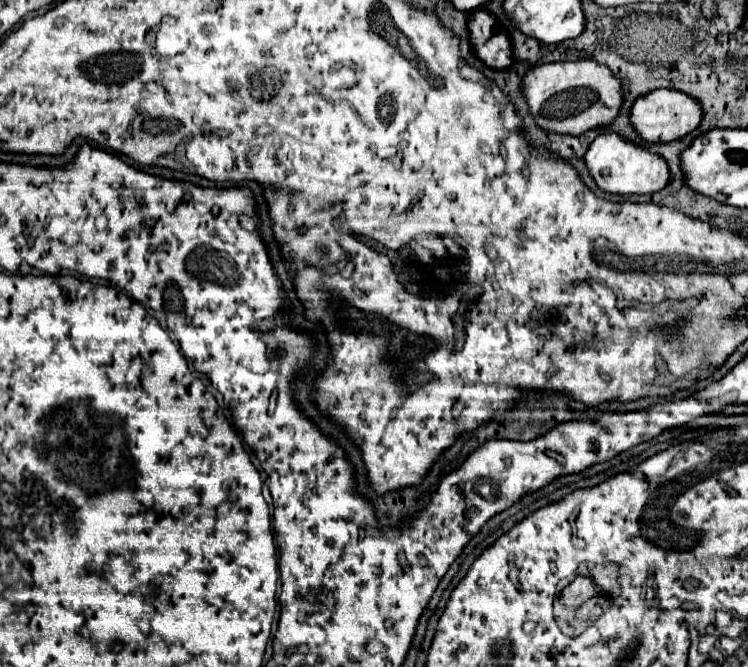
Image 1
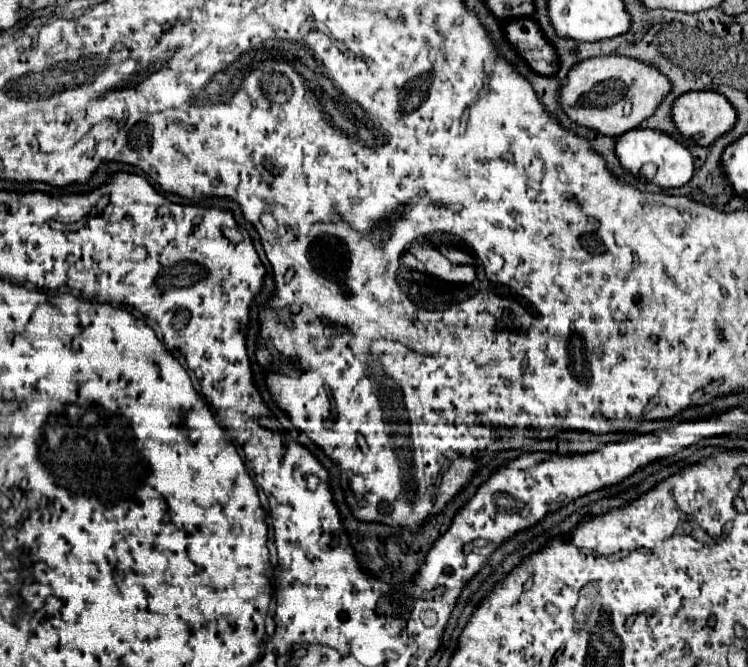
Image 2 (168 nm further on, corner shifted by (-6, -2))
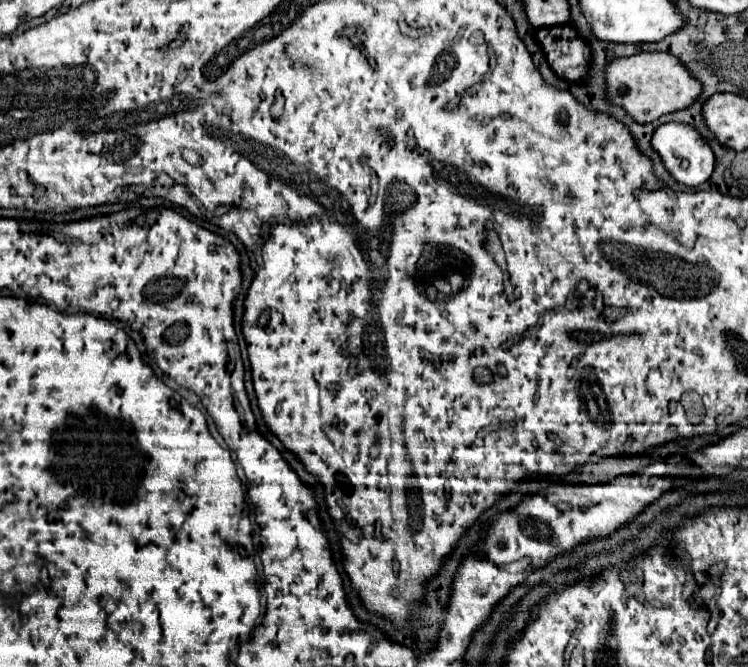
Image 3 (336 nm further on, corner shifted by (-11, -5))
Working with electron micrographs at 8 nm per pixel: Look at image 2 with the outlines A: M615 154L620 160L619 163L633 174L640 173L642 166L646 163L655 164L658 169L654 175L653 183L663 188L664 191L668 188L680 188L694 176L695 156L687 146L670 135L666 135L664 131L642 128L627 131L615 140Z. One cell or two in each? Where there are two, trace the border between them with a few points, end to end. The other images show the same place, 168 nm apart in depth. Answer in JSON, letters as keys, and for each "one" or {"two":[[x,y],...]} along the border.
{"A":"one"}

